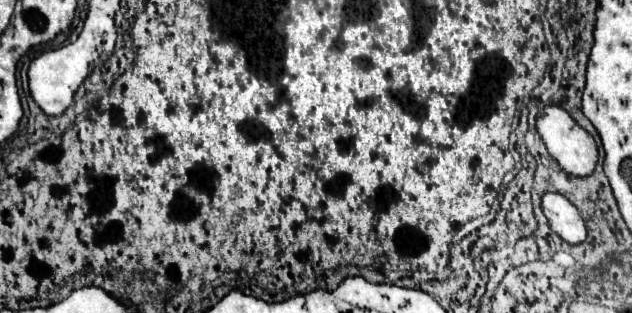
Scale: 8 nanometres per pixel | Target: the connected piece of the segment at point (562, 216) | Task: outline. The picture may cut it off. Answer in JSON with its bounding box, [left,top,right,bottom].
[542,192,586,244]

